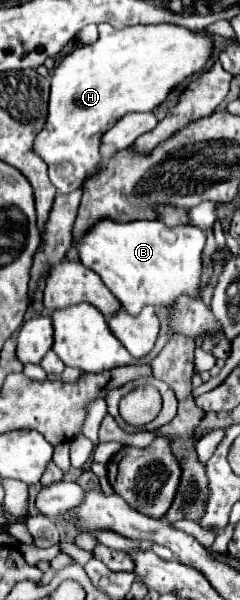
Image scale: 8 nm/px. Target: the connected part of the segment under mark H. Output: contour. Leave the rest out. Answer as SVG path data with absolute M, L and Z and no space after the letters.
M138 24L138 26L100 26L100 36L94 44L78 46L70 52L52 72L50 104L44 130L34 140L34 152L46 162L50 182L62 192L68 194L76 190L84 176L94 172L100 164L100 140L106 130L110 130L124 114L132 110L154 110L158 108L168 94L180 86L192 74L204 72L206 62L214 52L214 38L208 32L192 32L178 24Z

